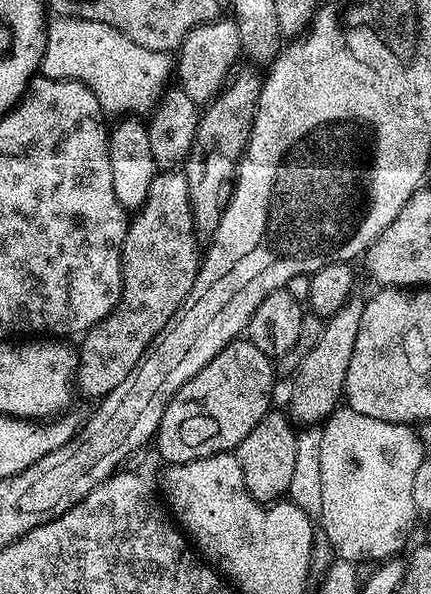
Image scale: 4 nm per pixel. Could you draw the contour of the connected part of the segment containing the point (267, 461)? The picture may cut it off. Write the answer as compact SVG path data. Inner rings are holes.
M269 411L268 415L263 416L258 426L254 426L254 430L250 430L250 434L246 434L246 438L242 438L242 442L234 450L235 458L242 466L246 488L259 504L265 506L287 497L290 474L294 470L294 450L298 432L293 421L285 413L284 417L276 411Z

